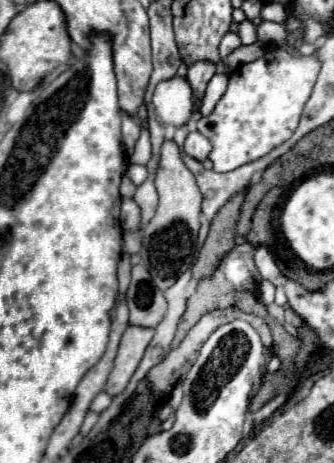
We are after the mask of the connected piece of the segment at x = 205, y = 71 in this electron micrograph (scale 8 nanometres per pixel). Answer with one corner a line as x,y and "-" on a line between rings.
197,62
197,64
189,66
187,82
193,90
195,104
197,104
197,100
201,100
205,96
205,88
207,88
209,80
213,78
213,74
215,74
215,64
211,64
211,62

